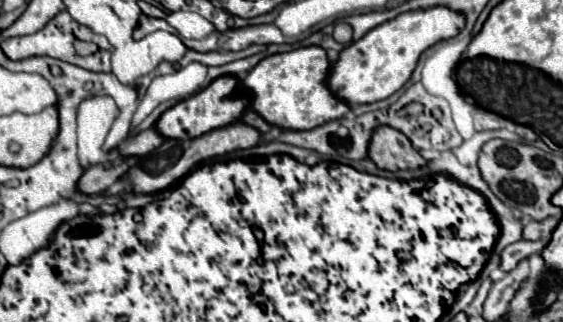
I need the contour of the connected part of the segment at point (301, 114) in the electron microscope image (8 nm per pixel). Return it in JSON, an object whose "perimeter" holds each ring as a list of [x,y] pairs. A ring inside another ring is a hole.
{"perimeter":[[[299,47],[287,53],[277,53],[263,59],[253,67],[241,87],[251,93],[251,105],[269,123],[281,129],[311,129],[333,119],[341,119],[351,107],[335,97],[325,85],[331,73],[333,61],[327,57],[323,47]]]}

